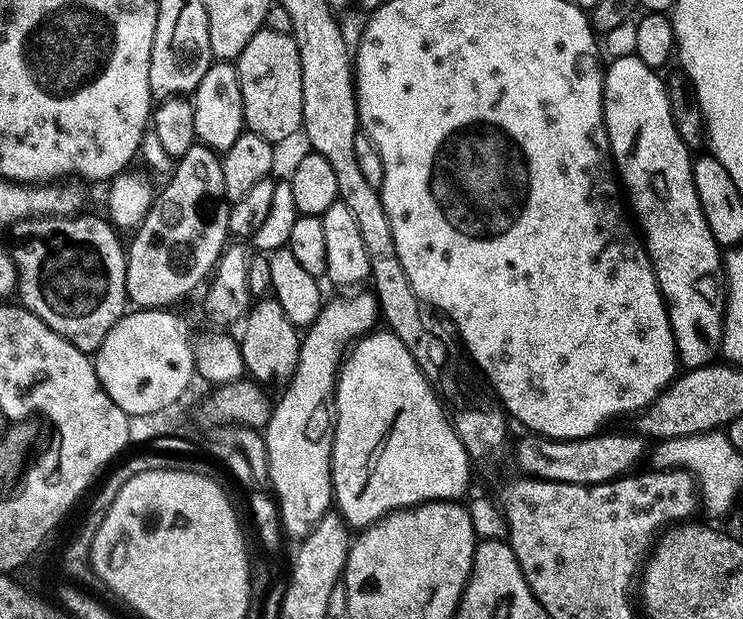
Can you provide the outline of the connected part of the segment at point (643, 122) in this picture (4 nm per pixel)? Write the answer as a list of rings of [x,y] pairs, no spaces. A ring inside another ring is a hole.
[[[636,55],[612,60],[604,74],[604,125],[610,138],[615,171],[622,181],[631,211],[632,208],[636,211],[634,220],[652,259],[660,293],[664,295],[681,365],[688,370],[707,368],[717,363],[724,342],[726,260],[714,234],[710,234],[710,226],[706,226],[706,214],[702,214],[702,202],[698,202],[698,190],[694,186],[694,156],[688,153],[676,129],[672,100],[660,76],[657,69],[646,66]]]

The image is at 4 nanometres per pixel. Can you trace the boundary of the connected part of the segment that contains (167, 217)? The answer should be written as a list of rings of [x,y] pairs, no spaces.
[[[196,143],[175,165],[164,193],[155,197],[152,209],[144,223],[140,225],[132,240],[132,248],[127,249],[128,269],[126,270],[126,290],[128,299],[140,310],[172,310],[179,300],[192,296],[215,273],[224,249],[230,244],[230,214],[232,204],[226,190],[226,174],[223,159],[211,148]]]

